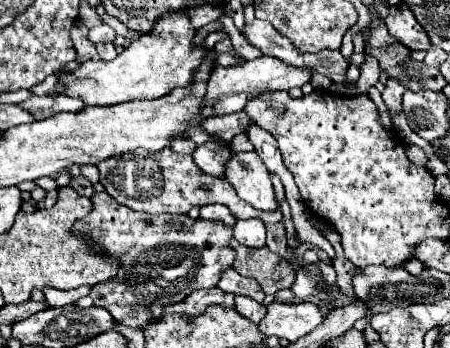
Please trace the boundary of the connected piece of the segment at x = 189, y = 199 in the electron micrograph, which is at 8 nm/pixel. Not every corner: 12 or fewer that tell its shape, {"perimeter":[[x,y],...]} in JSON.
{"perimeter":[[170,148],[106,166],[100,182],[120,204],[186,214],[224,204],[236,218],[283,219],[244,204],[232,184]]}

